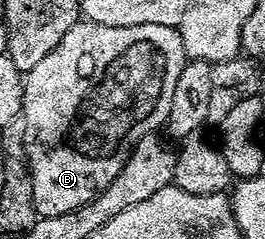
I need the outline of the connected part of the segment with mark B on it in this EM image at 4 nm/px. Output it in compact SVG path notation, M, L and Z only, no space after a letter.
M80 20L73 24L73 28L69 28L69 32L65 32L61 44L57 44L57 48L53 48L53 52L49 52L49 56L45 56L45 60L40 60L32 70L26 71L23 79L22 117L27 119L27 137L30 146L25 162L29 167L31 187L33 188L33 204L39 218L65 216L65 212L73 212L77 208L89 204L102 190L109 188L109 184L113 184L113 180L129 160L135 145L146 134L156 133L166 123L169 116L169 104L173 104L173 92L177 88L177 76L181 76L183 65L188 60L183 41L176 27L165 24L110 26L109 24L97 24L90 20Z

